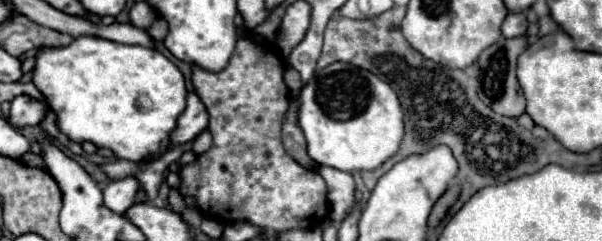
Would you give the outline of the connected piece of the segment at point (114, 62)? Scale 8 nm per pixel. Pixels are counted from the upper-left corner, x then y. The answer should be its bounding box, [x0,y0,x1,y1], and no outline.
[33,38,187,162]

